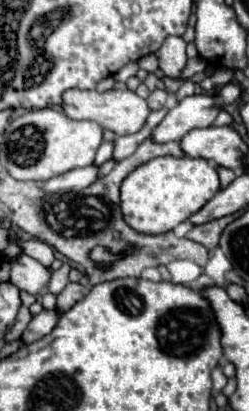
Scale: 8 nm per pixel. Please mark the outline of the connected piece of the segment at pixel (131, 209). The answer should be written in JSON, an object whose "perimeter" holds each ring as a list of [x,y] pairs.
{"perimeter":[[[157,157],[137,167],[121,185],[125,221],[141,233],[167,233],[197,213],[219,191],[219,175],[207,159]]]}

